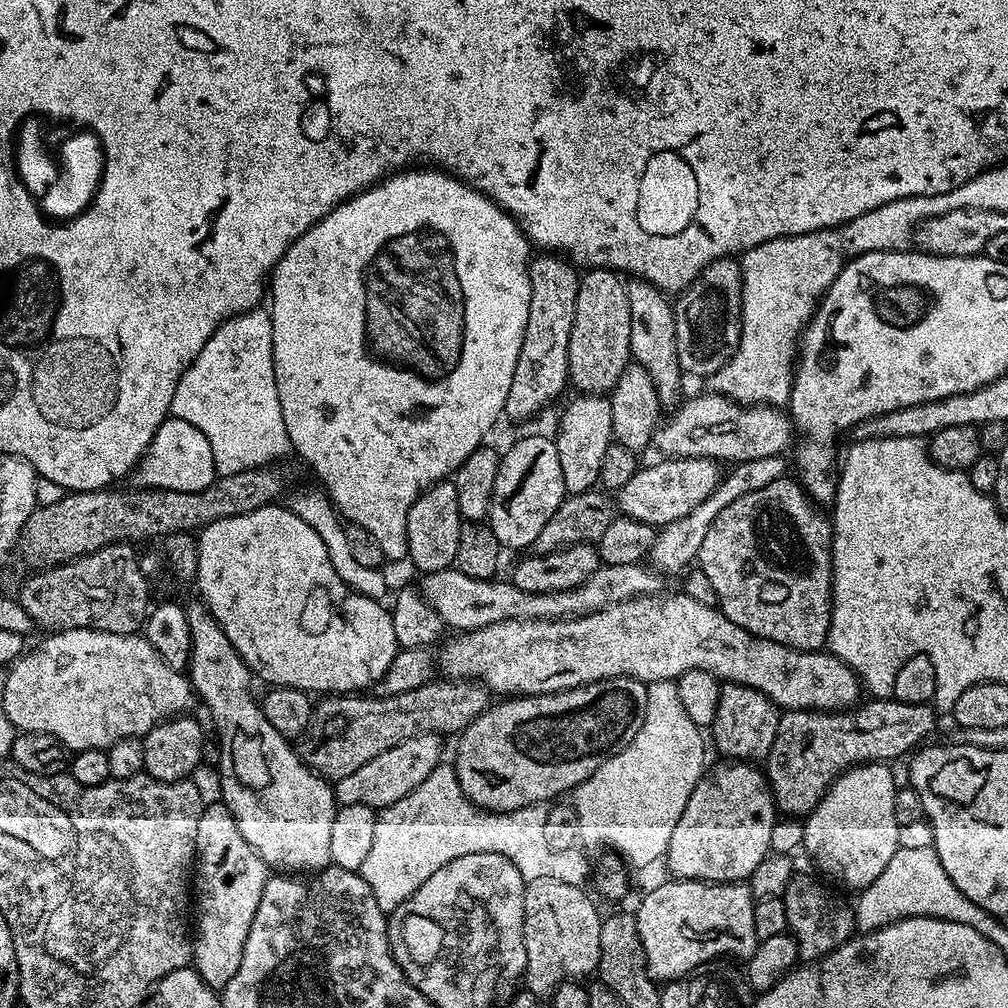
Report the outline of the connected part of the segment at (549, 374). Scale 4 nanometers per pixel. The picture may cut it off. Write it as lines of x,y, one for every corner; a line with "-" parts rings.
540,254
537,260
535,257
529,263
528,273
530,314
522,338
522,350
518,354
518,366
514,366
514,382
510,382
510,394
506,394
504,407
504,416
512,420
524,420
542,411
563,390
564,384
566,388
569,383
570,330
574,326
581,277
581,273
559,254

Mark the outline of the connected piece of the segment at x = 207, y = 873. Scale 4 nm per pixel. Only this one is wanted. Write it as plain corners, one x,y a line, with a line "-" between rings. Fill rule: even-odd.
221,802
205,807
202,818
198,818
198,842
196,843
196,858
194,861
194,935
192,936
192,964
197,974
211,988
223,990
230,980
234,978
234,974
238,974
238,966
242,962
242,950
246,950
246,938
250,934
250,926
254,922
254,914
258,914
258,902
262,902
262,890
266,886
269,875
270,869
268,865
253,850
250,842
246,842
246,838
242,838
242,830
238,830
238,822
234,822
234,814
230,814
227,806

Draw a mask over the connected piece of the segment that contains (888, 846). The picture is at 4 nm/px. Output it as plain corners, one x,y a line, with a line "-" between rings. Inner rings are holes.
887,763
857,764
848,769
828,787
828,793
821,798
814,811
808,813
804,820
803,851
829,876
848,888
859,890
870,886
882,870
886,870
890,858
900,849
900,824
894,818
894,798
898,791
898,783
892,777

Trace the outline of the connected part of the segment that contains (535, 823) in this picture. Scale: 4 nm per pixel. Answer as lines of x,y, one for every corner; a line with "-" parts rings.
441,762
433,773
405,797
388,808
379,809
374,826
374,843
366,853
359,874
370,886
378,906
391,914
406,902
446,862
465,854
502,854
518,866
518,874
526,882
557,880
566,886
584,886
590,880
590,864
580,846
566,850
550,848
545,839
545,823
549,809
542,804
526,806
513,812
486,812
472,804
462,790
451,763

